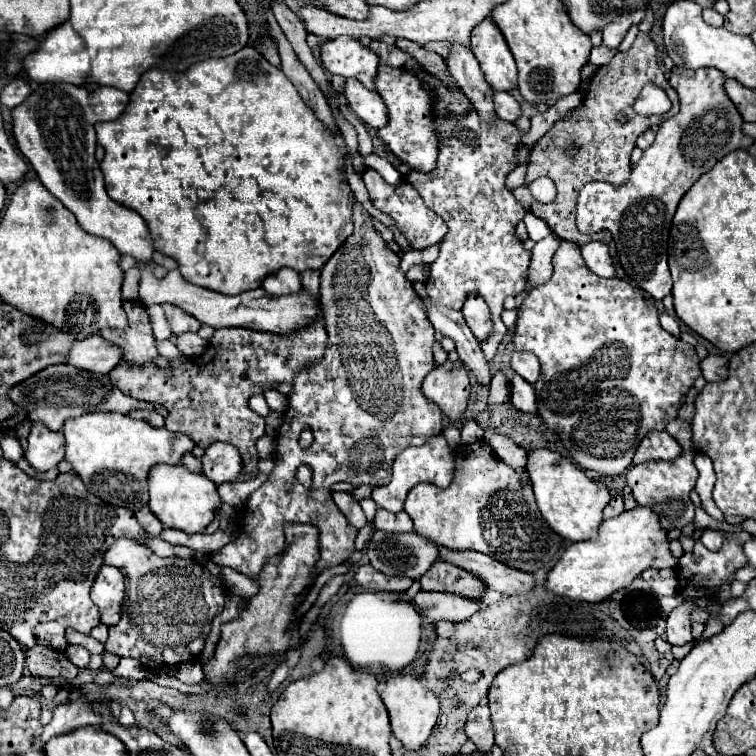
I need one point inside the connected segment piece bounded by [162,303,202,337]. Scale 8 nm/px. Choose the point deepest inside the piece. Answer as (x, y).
(180, 320)

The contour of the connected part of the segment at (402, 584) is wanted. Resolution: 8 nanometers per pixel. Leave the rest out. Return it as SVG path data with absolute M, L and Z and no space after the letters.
M362 565L358 569L356 583L368 591L396 591L396 593L404 593L412 585L408 577L388 577L384 573L378 573L370 565Z

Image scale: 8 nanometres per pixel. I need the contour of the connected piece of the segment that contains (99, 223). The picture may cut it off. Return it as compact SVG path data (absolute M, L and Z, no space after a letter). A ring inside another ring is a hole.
M68 83L34 85L30 97L12 109L12 135L22 155L38 173L42 185L76 215L84 231L110 239L122 255L132 255L138 263L150 263L154 255L154 243L144 219L134 209L126 209L108 197L104 191L104 179L98 171L98 161L94 157L94 125L98 121L114 121L120 117L128 101L128 93L112 87L88 91ZM78 117L82 127L78 127Z

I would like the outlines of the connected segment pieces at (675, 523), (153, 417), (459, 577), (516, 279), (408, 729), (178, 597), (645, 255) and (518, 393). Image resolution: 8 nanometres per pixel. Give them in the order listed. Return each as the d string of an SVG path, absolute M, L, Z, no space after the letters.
M674 419L666 426L666 431L672 435L682 447L682 453L674 461L652 461L642 465L632 465L632 469L626 471L626 483L632 487L632 497L642 507L650 507L658 513L660 523L664 523L664 529L684 527L694 519L694 505L690 501L690 491L696 485L698 469L694 467L694 455L696 449L692 445L692 427L686 421Z
M132 411L130 413L130 417L134 417L134 419L144 419L144 421L148 421L152 427L164 427L164 417L162 415L158 415L156 411Z
M436 561L432 569L420 579L424 591L446 591L460 597L484 599L486 585L474 573L446 561Z
M410 59L404 67L416 71L422 81L436 87L434 121L440 139L438 165L430 173L412 171L406 175L406 181L418 189L424 203L448 223L448 233L442 239L438 259L432 263L426 289L432 301L450 309L462 309L464 297L468 297L472 291L484 297L492 313L494 329L490 339L480 343L480 347L486 361L492 361L502 337L508 333L508 327L500 319L500 313L504 311L502 303L508 295L516 297L524 291L526 273L532 259L532 251L524 249L522 241L516 237L516 225L524 219L526 209L506 187L506 177L518 165L520 147L532 147L542 133L552 127L554 121L560 121L570 109L576 109L582 103L582 93L576 91L568 97L562 97L546 113L532 117L532 129L528 133L522 133L518 127L508 131L498 123L488 125L480 121L478 113L472 111L472 105L464 99L460 89L444 89L440 79L424 71L414 59Z
M394 675L386 681L386 689L382 691L382 701L390 715L392 733L404 743L406 749L412 749L412 751L420 749L430 737L430 731L436 725L436 719L440 715L438 697L430 689L416 683L416 679L412 679L410 675Z
M132 539L114 541L104 555L104 561L120 567L126 577L124 613L120 623L110 629L110 637L104 643L106 651L116 653L118 657L138 659L146 671L194 661L204 649L212 619L224 607L226 587L222 579L212 577L210 571L194 559L162 559L144 543Z
M674 67L670 73L668 83L680 97L680 113L660 125L656 141L644 151L636 169L632 169L630 181L622 189L604 181L588 183L580 191L576 209L578 229L585 234L610 231L618 249L620 265L628 277L654 299L664 299L672 291L666 249L670 221L680 199L700 175L716 165L716 161L754 143L752 137L742 133L744 121L724 91L724 73L712 67L696 71Z
M514 375L512 383L510 383L510 401L518 411L524 413L532 413L536 415L536 393L534 393L534 385L530 385L528 381L520 379Z

